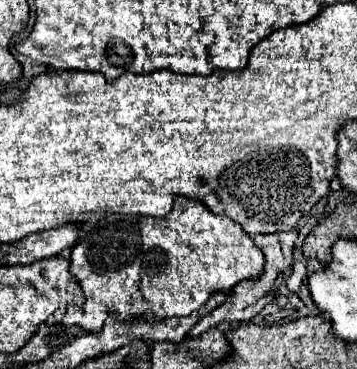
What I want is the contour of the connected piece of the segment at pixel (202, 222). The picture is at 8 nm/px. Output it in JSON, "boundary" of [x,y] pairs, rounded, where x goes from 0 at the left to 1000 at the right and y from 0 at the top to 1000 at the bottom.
{"boundary":[[[487,537],[487,564],[459,591],[426,585],[359,585],[308,580],[303,591],[263,607],[246,634],[213,656],[202,672],[202,743],[224,764],[241,818],[230,829],[196,824],[185,835],[179,883],[224,883],[235,900],[275,900],[303,851],[331,867],[364,867],[381,856],[409,856],[415,867],[454,867],[476,856],[521,856],[588,808],[599,791],[639,791],[667,764],[689,753],[717,753],[734,743],[739,688],[678,623],[672,607],[633,585],[605,585],[571,558],[560,537]]]}

